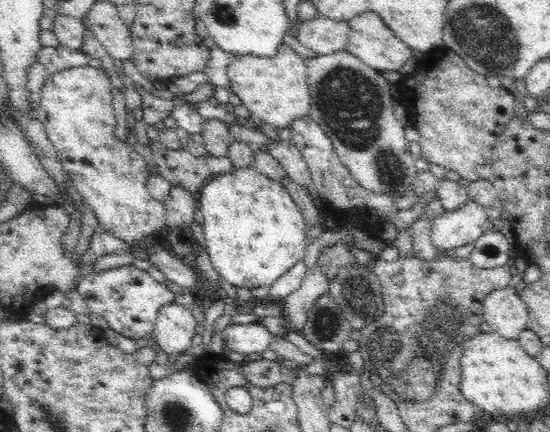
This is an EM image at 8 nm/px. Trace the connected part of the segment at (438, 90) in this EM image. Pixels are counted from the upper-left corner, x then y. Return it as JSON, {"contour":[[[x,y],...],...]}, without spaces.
{"contour":[[[445,47],[431,51],[417,63],[420,63],[420,67],[416,67],[414,73],[403,76],[404,81],[400,81],[402,85],[398,89],[398,99],[406,103],[404,106],[410,111],[410,121],[420,132],[421,155],[429,163],[444,167],[446,172],[456,171],[469,183],[488,180],[492,175],[492,149],[498,135],[514,115],[515,95],[506,87],[492,88],[485,76],[476,73],[460,56]]]}

